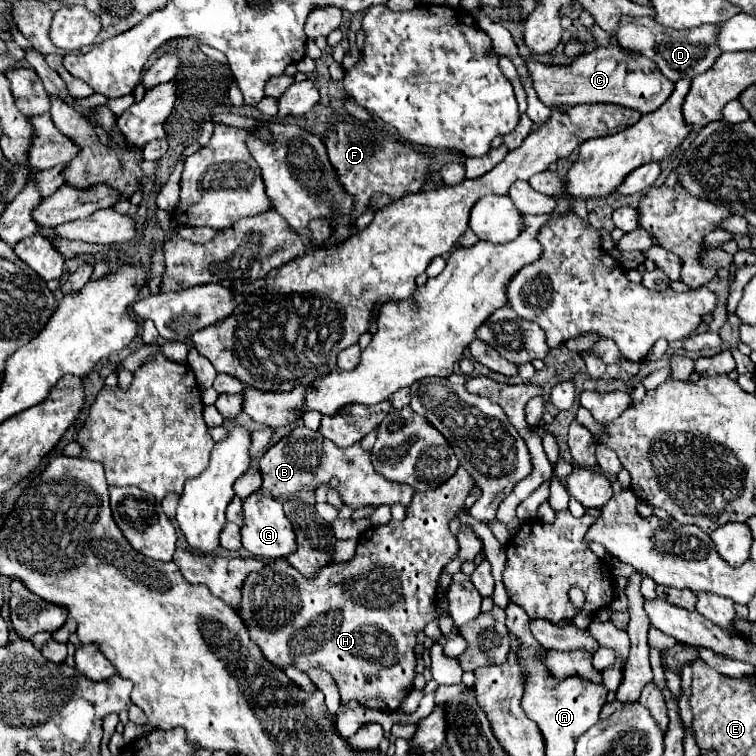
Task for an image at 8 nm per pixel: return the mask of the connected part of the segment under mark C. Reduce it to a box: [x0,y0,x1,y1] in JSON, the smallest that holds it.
[526,46,674,114]

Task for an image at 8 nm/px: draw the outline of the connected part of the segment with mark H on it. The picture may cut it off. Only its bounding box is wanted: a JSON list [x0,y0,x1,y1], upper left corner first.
[236,466,476,712]

